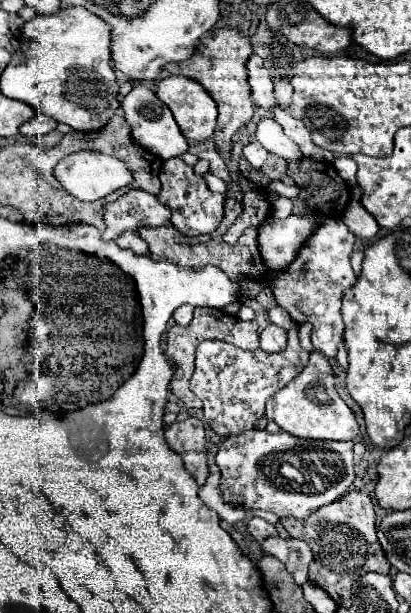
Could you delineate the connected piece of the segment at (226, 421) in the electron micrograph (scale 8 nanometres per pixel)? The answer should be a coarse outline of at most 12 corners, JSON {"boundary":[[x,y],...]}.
{"boundary":[[203,340],[189,388],[221,436],[255,428],[307,364],[283,352]]}

